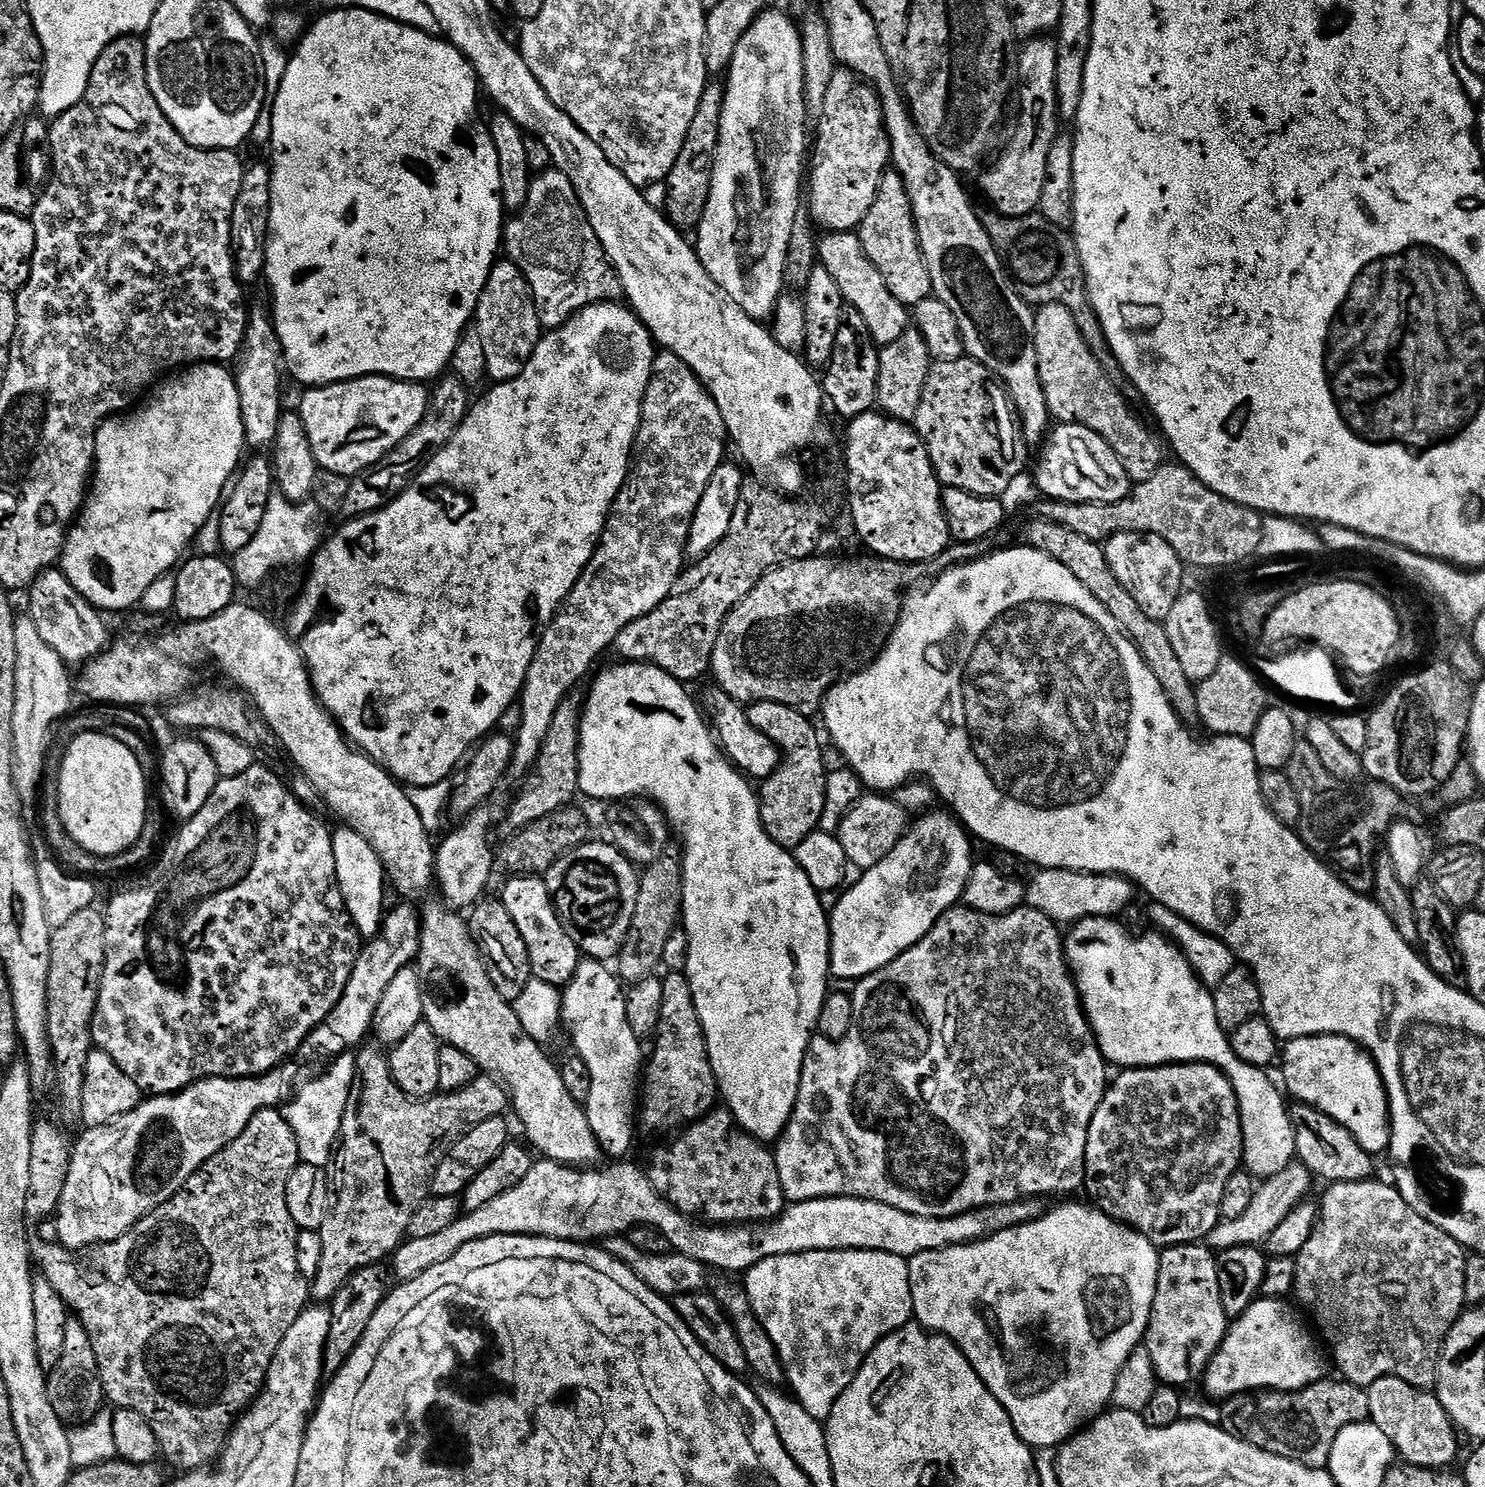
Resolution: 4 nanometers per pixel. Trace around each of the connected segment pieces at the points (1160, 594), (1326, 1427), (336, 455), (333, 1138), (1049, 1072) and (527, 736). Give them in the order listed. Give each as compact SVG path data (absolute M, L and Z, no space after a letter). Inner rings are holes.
M1123 532L1103 541L1102 547L1114 578L1122 582L1122 586L1146 615L1152 620L1163 622L1186 588L1186 565L1178 558L1174 546L1170 546L1166 538L1158 538L1158 534L1153 532Z
M1325 1378L1316 1384L1307 1384L1305 1388L1299 1388L1293 1392L1271 1390L1264 1390L1259 1394L1241 1392L1238 1396L1227 1397L1221 1404L1224 1405L1220 1408L1218 1424L1225 1432L1258 1446L1263 1452L1278 1454L1282 1458L1311 1468L1327 1468L1334 1440L1351 1424L1365 1423L1370 1417L1367 1391L1357 1384L1349 1384L1343 1378L1337 1378L1337 1380Z
M360 376L356 380L346 380L342 384L325 384L312 386L300 400L298 411L306 438L310 438L307 451L312 453L314 459L328 472L336 476L351 478L366 470L374 462L382 459L422 418L428 409L429 389L423 383L410 380L394 380L391 376Z
M345 1054L333 1059L326 1073L305 1084L301 1083L295 1095L283 1105L284 1120L294 1130L298 1154L306 1164L327 1169L334 1159L348 1093L356 1077L355 1055Z
M957 906L951 908L947 914L940 919L938 923L930 930L930 934L926 934L926 938L922 938L910 950L906 950L898 958L894 958L894 962L890 962L882 970L878 970L874 974L864 977L855 985L856 988L852 992L852 1025L849 1026L848 1032L852 1035L852 1052L856 1056L860 1056L860 1060L864 1063L864 1078L862 1088L872 1088L872 1092L876 1092L876 1096L884 1096L884 1107L891 1107L895 1116L901 1116L900 1120L892 1120L892 1124L908 1124L908 1128L912 1128L912 1124L916 1124L916 1141L914 1146L916 1152L912 1152L912 1148L908 1148L908 1152L852 1152L854 1136L858 1132L856 1128L857 1122L854 1122L852 1112L850 1112L850 1094L858 1094L860 1081L860 1070L854 1066L852 1068L844 1068L844 1063L848 1060L848 1052L850 1050L850 1042L844 1038L842 1040L823 1040L820 1034L813 1035L812 1043L808 1046L808 1053L804 1059L802 1066L802 1074L800 1075L800 1085L798 1086L798 1098L796 1105L792 1111L792 1117L789 1118L784 1133L780 1139L775 1141L774 1155L776 1157L776 1165L778 1166L778 1178L782 1182L782 1190L784 1191L785 1201L799 1202L802 1200L825 1200L831 1196L849 1196L850 1198L858 1198L859 1200L869 1200L870 1202L882 1202L882 1206L894 1206L894 1210L906 1210L906 1214L914 1214L922 1218L950 1218L951 1216L962 1216L967 1212L977 1212L983 1208L994 1208L1000 1204L1019 1204L1021 1202L1031 1201L1031 1196L1048 1196L1051 1192L1080 1192L1084 1186L1084 1163L1086 1162L1086 1138L1090 1130L1090 1122L1094 1122L1094 1114L1098 1110L1098 1106L1102 1102L1102 1098L1108 1092L1110 1087L1110 1071L1109 1065L1104 1059L1104 1055L1100 1053L1100 1047L1096 1041L1096 1036L1092 1033L1092 1027L1088 1024L1088 1016L1084 1013L1084 1001L1080 998L1080 991L1076 989L1076 978L1072 974L1071 968L1068 967L1068 956L1064 953L1065 937L1060 936L1061 929L1056 921L1049 918L1046 914L1042 914L1037 908L1021 906L1012 912L1002 913L1000 915L992 915L990 913L977 912L975 909L967 906ZM908 1112L912 1112L912 1116L916 1116L916 1120L908 1120Z
M661 351L652 365L652 380L644 395L644 405L640 415L640 429L636 435L636 446L629 471L622 490L612 503L612 512L600 535L600 545L590 558L586 570L578 578L574 590L560 605L560 611L552 620L540 639L534 662L526 674L524 690L518 697L520 708L520 729L514 732L514 761L529 760L535 762L542 758L542 748L550 734L550 724L558 706L569 692L577 687L576 683L592 668L592 663L611 649L618 634L638 618L650 614L672 593L672 588L682 575L688 550L688 535L691 532L692 519L696 505L710 484L710 478L725 463L724 444L726 429L724 419L714 402L714 398L704 388L704 383L697 378L672 352Z

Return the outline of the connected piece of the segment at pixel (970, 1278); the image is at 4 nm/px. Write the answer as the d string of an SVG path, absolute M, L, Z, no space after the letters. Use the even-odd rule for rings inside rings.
M1064 1204L1061 1208L1046 1213L1045 1216L1037 1215L1024 1224L1015 1224L1012 1228L995 1232L993 1236L985 1236L973 1244L955 1244L942 1250L930 1250L908 1260L912 1314L915 1323L933 1334L954 1341L964 1351L964 1356L974 1366L974 1370L980 1375L990 1394L994 1394L994 1398L998 1398L998 1402L1006 1410L1014 1430L1033 1450L1052 1447L1055 1449L1065 1440L1072 1439L1085 1425L1105 1411L1104 1403L1108 1404L1113 1399L1115 1383L1118 1381L1123 1364L1130 1358L1131 1352L1142 1344L1156 1297L1161 1255L1156 1245L1151 1244L1141 1232L1112 1220L1099 1208L1084 1204ZM1012 1336L1020 1336L1020 1348L1012 1348Z

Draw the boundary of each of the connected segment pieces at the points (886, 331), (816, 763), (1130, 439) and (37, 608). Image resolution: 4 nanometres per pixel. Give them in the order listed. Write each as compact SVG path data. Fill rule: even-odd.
M825 231L823 235L816 246L818 264L825 267L838 284L845 305L860 315L869 341L876 346L896 342L910 327L909 305L898 302L898 298L890 294L886 278L882 278L882 274L878 274L878 266L866 258L866 250L862 250L862 242L855 231Z
M758 702L757 704L747 705L746 709L749 723L774 743L780 755L777 768L763 781L763 783L759 785L758 788L758 795L760 798L760 817L764 823L764 829L768 834L770 834L770 838L778 842L780 846L789 850L794 850L812 832L810 830L804 830L804 826L800 826L800 824L798 824L798 826L790 826L790 824L788 824L788 820L786 820L786 818L782 818L782 816L784 816L782 808L784 808L784 806L788 806L788 804L786 804L788 800L784 800L784 798L790 798L790 794L786 796L786 790L788 790L788 792L790 792L790 790L802 790L802 784L804 784L804 782L816 782L816 784L820 784L818 774L820 774L823 768L826 767L826 761L824 761L824 748L820 745L821 733L818 731L818 728L818 733L816 733L816 728L812 725L813 721L809 719L809 717L804 716L798 710L794 710L790 706L782 706L778 702ZM798 748L802 750L800 762L794 762L792 766L788 766L788 768L780 774L782 778L776 778L774 774L778 774L778 770L782 770L782 766L780 764L786 764L786 762L788 762L787 758L790 758L790 750L798 752Z
M1049 302L1039 305L1034 317L1035 331L1032 333L1032 341L1036 343L1040 382L1044 387L1049 413L1059 423L1081 424L1094 430L1116 451L1133 482L1145 480L1159 472L1160 465L1166 460L1165 445L1161 437L1155 431L1152 433L1132 413L1133 405L1124 401L1122 394L1113 386L1093 386L1094 378L1091 374L1096 360L1090 346L1082 342L1082 334L1070 310L1066 310L1066 306L1061 304Z
M49 570L40 573L32 587L27 589L27 596L27 615L32 617L34 626L38 626L38 634L42 634L42 638L50 645L50 650L62 657L65 664L87 665L109 647L108 628L103 620L105 617L92 607L92 603L83 594L74 590L63 571Z

